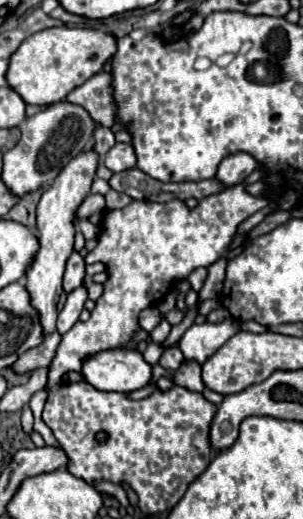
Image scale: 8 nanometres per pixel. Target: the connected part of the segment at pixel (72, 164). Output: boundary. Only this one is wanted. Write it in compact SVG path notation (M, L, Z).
M89 149L83 151L79 157L71 159L63 173L55 177L51 189L47 189L41 195L41 201L37 205L37 239L39 239L39 251L35 253L33 263L27 269L27 293L31 297L31 305L39 309L39 323L43 325L43 335L51 335L55 331L57 321L57 299L61 295L61 279L65 271L65 261L73 253L73 237L75 237L75 211L81 205L81 201L89 195L95 171L97 171L99 155Z

